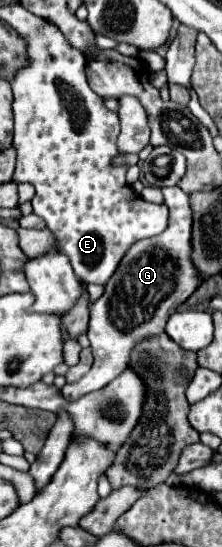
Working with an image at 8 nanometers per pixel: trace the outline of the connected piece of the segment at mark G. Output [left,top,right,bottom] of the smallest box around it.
[61,187,201,401]

